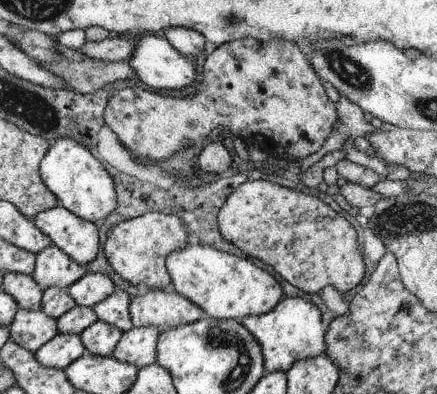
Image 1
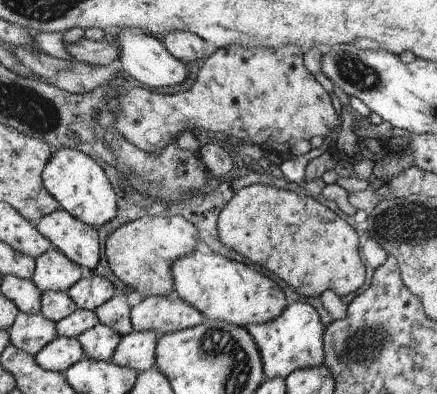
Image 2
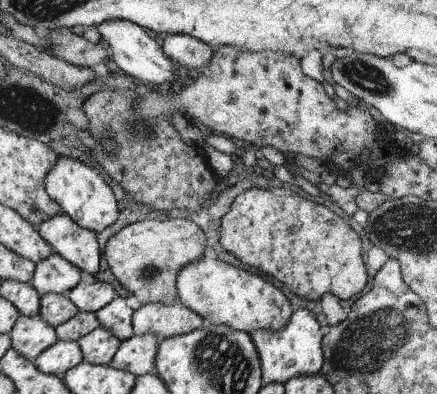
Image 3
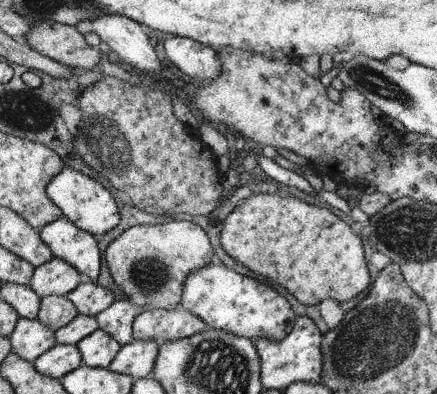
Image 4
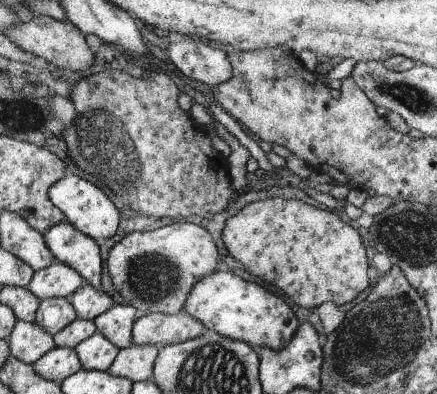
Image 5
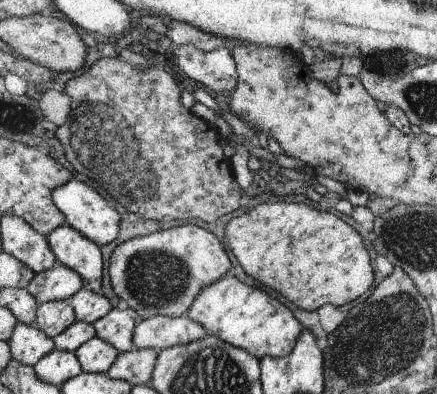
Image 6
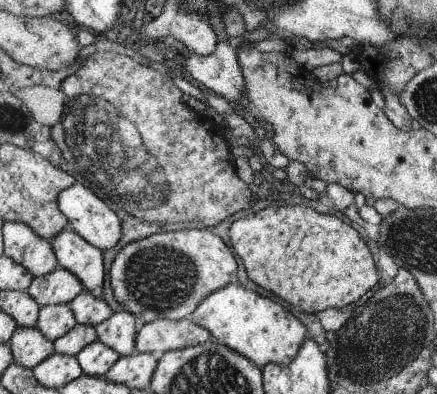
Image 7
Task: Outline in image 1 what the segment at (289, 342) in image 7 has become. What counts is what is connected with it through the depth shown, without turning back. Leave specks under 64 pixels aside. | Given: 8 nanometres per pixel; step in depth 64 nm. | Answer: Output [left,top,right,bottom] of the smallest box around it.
[165,244,281,322]

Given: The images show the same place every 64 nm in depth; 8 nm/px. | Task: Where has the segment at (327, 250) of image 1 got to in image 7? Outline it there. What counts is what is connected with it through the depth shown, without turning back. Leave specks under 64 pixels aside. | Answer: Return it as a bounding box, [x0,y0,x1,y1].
[229,200,379,314]

